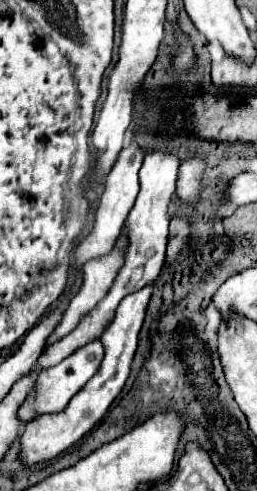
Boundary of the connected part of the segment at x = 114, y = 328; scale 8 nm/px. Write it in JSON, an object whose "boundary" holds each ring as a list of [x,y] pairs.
{"boundary":[[[145,285],[141,291],[127,295],[119,303],[113,321],[101,335],[101,343],[105,343],[105,359],[101,361],[97,375],[71,399],[71,403],[65,407],[65,411],[59,411],[53,415],[39,415],[37,419],[33,419],[25,425],[25,431],[21,435],[21,449],[19,449],[19,463],[23,467],[35,467],[39,463],[47,463],[47,461],[59,457],[69,447],[77,445],[87,433],[91,433],[95,429],[95,425],[99,425],[99,421],[105,417],[109,405],[121,393],[125,379],[129,377],[129,365],[137,351],[139,331],[143,327],[145,311],[151,301],[151,295],[153,295],[153,285]]]}

